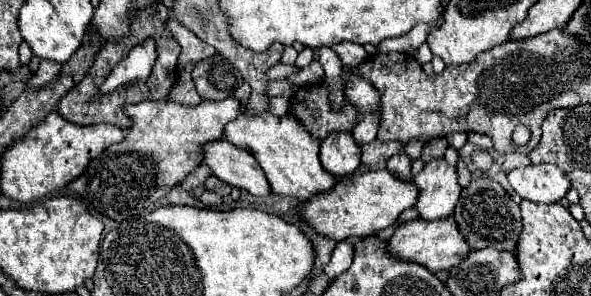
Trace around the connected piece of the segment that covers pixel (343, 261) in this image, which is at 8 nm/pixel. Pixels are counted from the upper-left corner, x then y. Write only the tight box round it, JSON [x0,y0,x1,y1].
[325,242,355,280]

